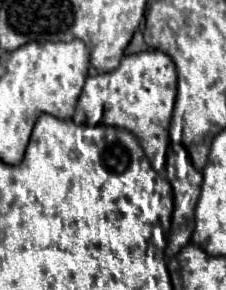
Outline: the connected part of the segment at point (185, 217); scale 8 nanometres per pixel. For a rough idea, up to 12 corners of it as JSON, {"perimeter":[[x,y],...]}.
{"perimeter":[[172,143],[166,179],[173,189],[172,233],[166,257],[180,253],[194,231],[202,173]]}

